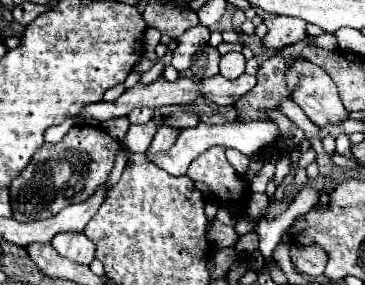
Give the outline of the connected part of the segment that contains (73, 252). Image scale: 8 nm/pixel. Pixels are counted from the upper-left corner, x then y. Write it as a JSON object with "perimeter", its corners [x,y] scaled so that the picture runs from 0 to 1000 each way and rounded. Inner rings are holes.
{"perimeter":[[[159,818],[142,839],[142,867],[164,902],[181,902],[203,923],[247,930],[258,909],[258,853],[230,818]]]}

